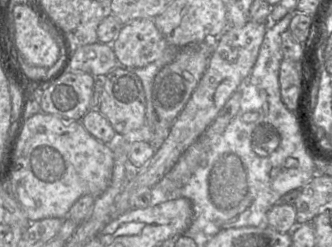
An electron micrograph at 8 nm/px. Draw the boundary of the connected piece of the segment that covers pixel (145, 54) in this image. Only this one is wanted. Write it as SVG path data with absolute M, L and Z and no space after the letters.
M151 18L135 19L123 25L111 45L120 66L131 70L158 60L169 47Z

